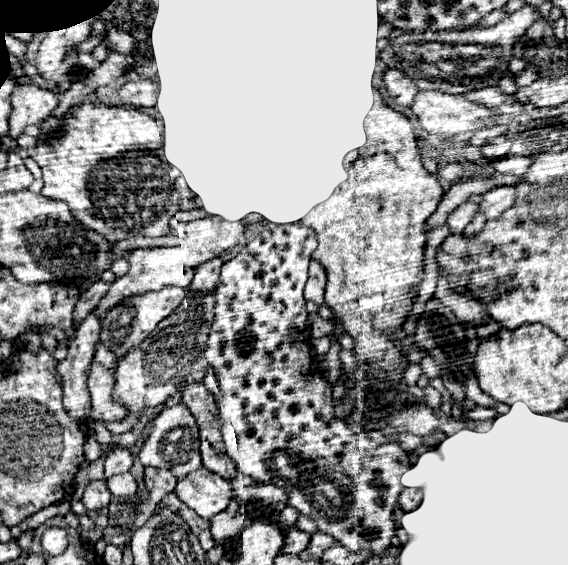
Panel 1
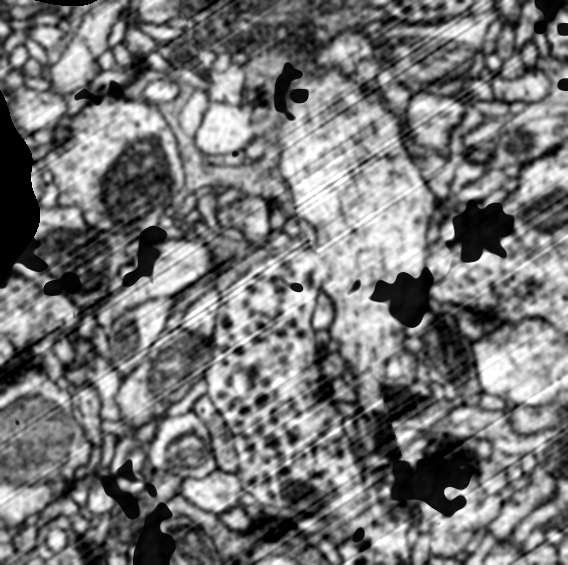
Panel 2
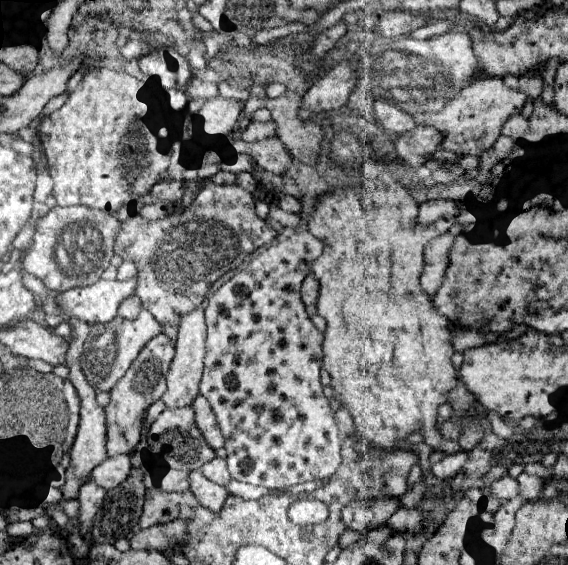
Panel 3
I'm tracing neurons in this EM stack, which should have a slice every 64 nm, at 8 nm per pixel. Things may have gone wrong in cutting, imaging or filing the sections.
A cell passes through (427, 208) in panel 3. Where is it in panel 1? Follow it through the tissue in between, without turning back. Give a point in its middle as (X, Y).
(451, 173)

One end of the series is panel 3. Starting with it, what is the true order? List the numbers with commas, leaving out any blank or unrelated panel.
3, 2, 1

